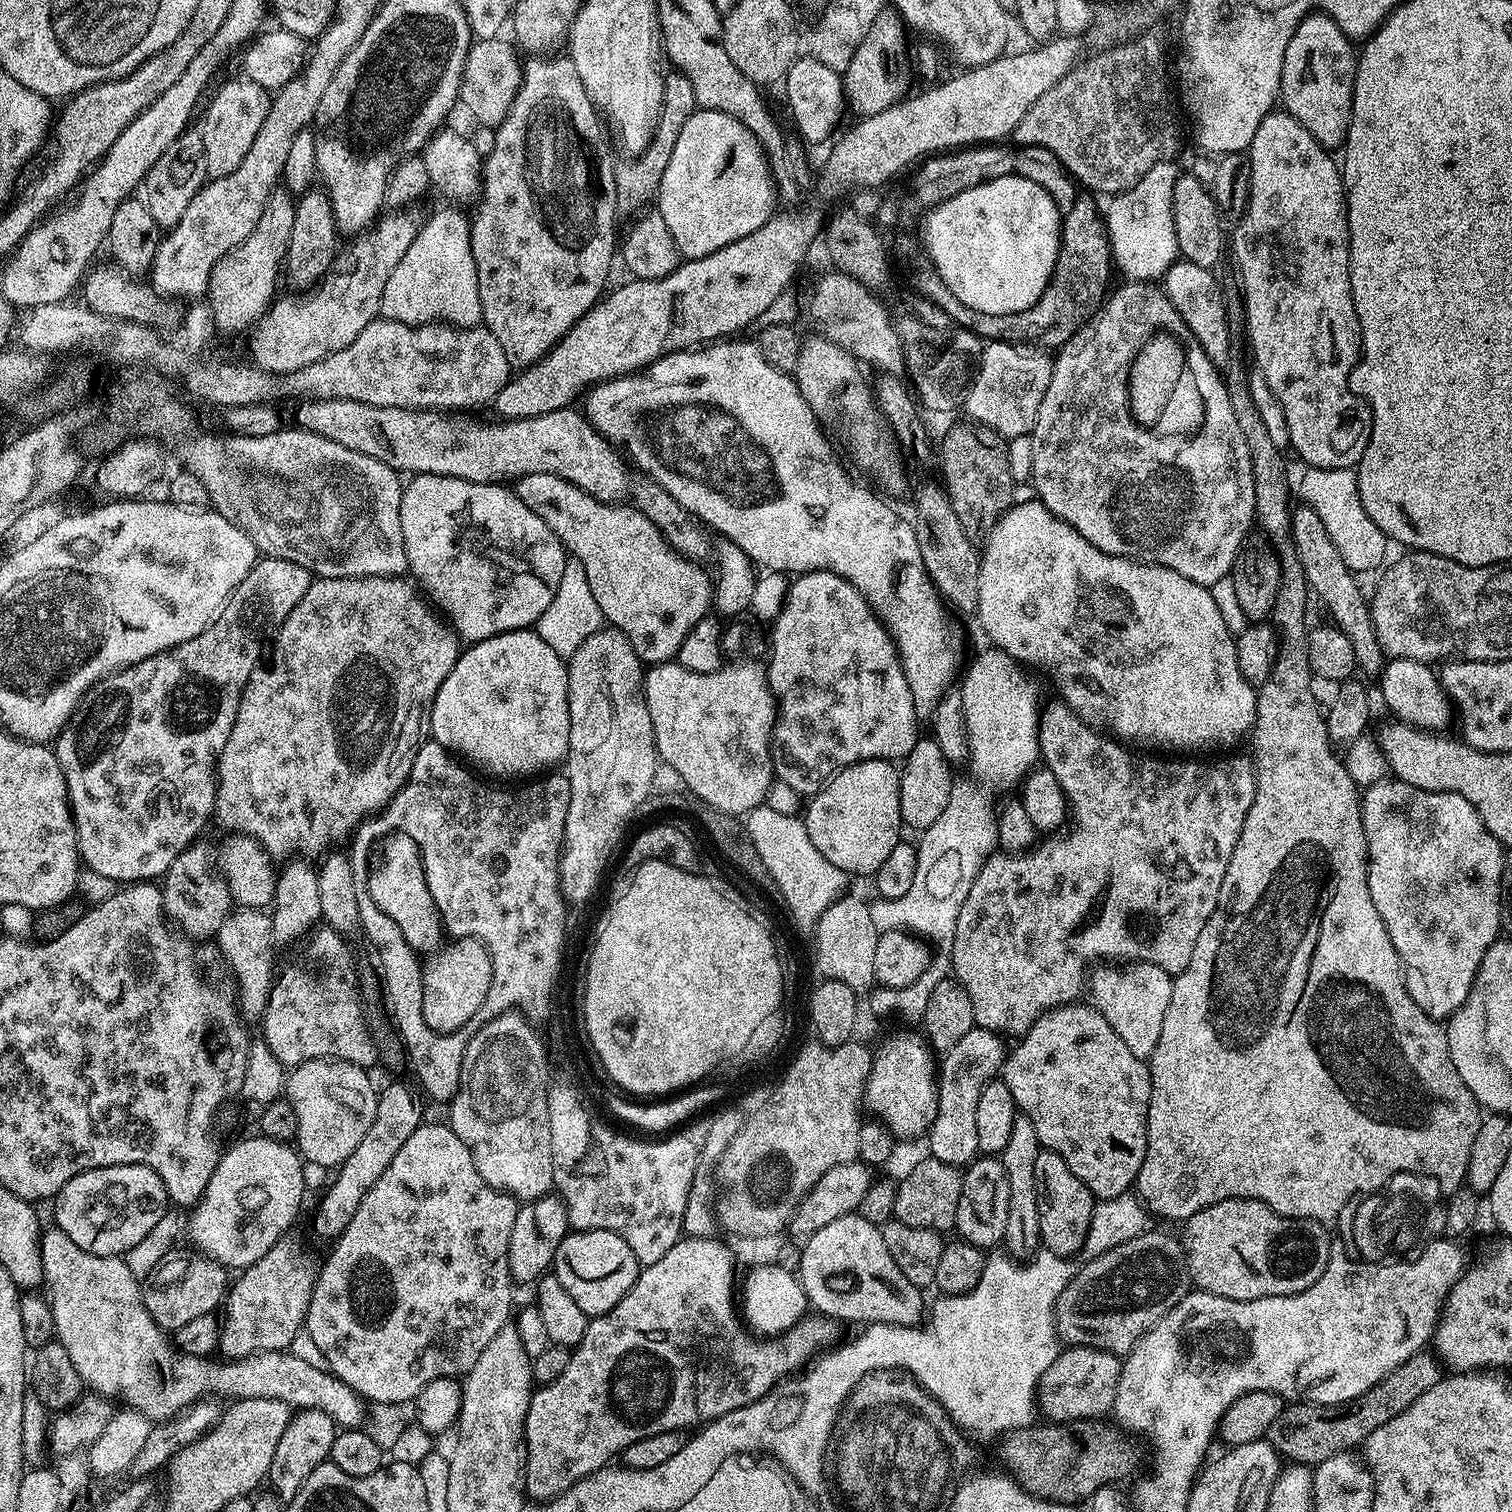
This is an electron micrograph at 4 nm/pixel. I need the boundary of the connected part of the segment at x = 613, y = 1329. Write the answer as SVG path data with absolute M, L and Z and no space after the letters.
M681 1238L677 1244L670 1246L668 1253L662 1254L662 1258L658 1258L658 1262L643 1265L639 1278L634 1282L632 1289L622 1298L622 1302L618 1302L618 1306L614 1306L614 1310L610 1310L606 1315L589 1319L584 1340L581 1344L576 1345L570 1358L570 1366L566 1366L564 1373L559 1378L554 1378L552 1384L545 1384L533 1391L532 1401L524 1423L524 1442L528 1446L524 1487L527 1495L533 1501L554 1500L566 1490L570 1490L583 1476L589 1476L591 1472L596 1472L600 1468L609 1467L615 1461L612 1459L615 1456L617 1459L626 1450L626 1446L630 1446L630 1442L638 1442L642 1438L650 1438L654 1434L662 1434L663 1432L684 1432L692 1427L695 1429L697 1425L703 1426L717 1420L720 1416L725 1416L744 1407L745 1404L761 1400L767 1392L772 1391L785 1378L799 1373L817 1353L837 1339L837 1337L835 1338L837 1325L827 1316L819 1314L805 1315L804 1319L799 1320L789 1332L784 1332L779 1338L757 1339L742 1323L741 1317L738 1315L737 1297L736 1300L732 1297L732 1287L735 1284L737 1287L738 1284L738 1276L736 1280L738 1265L732 1256L732 1249L727 1243L724 1245L716 1239Z

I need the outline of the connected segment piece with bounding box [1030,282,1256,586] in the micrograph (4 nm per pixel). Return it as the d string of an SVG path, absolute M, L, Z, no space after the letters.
M1152 282L1121 285L1100 305L1099 312L1055 353L1050 386L1046 398L1042 398L1042 406L1038 406L1038 418L1030 434L1035 495L1050 514L1078 530L1098 550L1157 564L1182 574L1182 578L1190 578L1190 582L1211 586L1231 573L1238 550L1254 528L1256 499L1250 446L1246 446L1234 414L1227 410L1205 411L1203 423L1191 438L1184 434L1161 434L1132 419L1128 375L1144 341L1161 330L1184 334L1188 327L1163 287Z

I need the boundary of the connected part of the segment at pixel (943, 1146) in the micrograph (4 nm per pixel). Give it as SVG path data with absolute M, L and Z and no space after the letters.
M973 1026L948 1052L943 1053L938 1064L938 1110L931 1128L926 1133L931 1159L946 1164L967 1165L977 1159L978 1130L974 1127L974 1114L978 1110L978 1098L987 1084L1001 1075L1006 1055L1005 1041L997 1033Z

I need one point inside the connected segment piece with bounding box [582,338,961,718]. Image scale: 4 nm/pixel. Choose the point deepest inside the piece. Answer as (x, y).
(728, 436)

